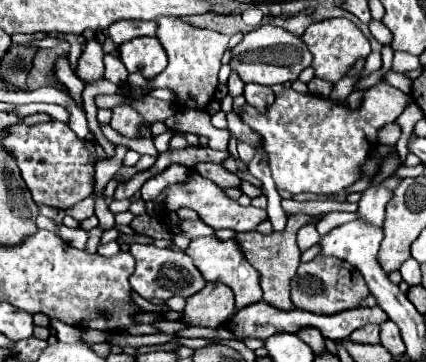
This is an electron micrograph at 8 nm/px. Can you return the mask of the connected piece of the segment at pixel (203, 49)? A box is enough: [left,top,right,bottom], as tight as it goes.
[127,16,229,110]

